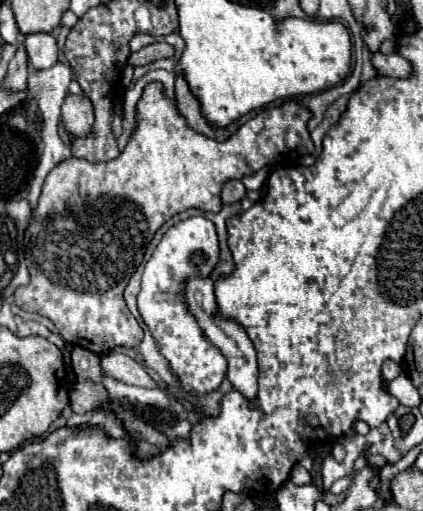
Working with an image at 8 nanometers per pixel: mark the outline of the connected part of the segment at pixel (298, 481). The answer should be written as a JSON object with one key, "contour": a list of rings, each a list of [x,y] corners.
{"contour":[[[295,465],[293,471],[291,471],[291,483],[295,483],[295,485],[309,485],[311,483],[311,475],[301,465]]]}

